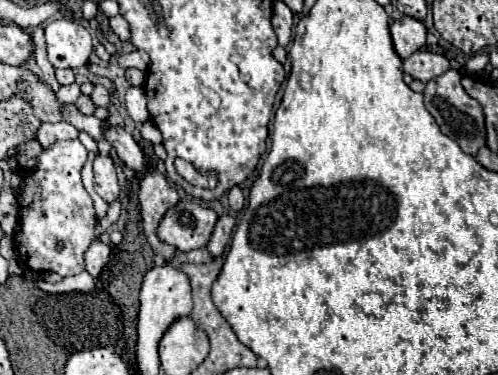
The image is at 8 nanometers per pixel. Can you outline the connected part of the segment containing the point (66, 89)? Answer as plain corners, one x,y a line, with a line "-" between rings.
73,82
69,86
61,86
61,90
57,92
57,98
63,102
63,104
73,104
77,98
81,96
81,90
79,90
79,84

